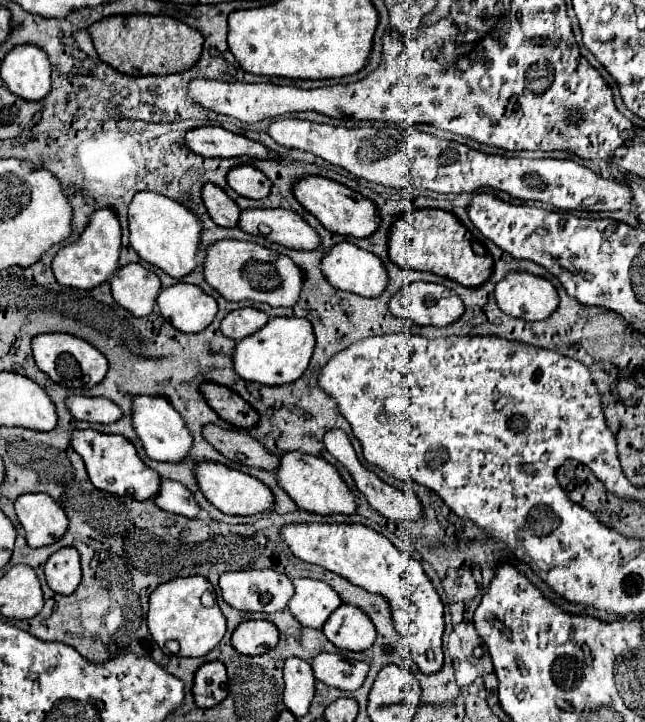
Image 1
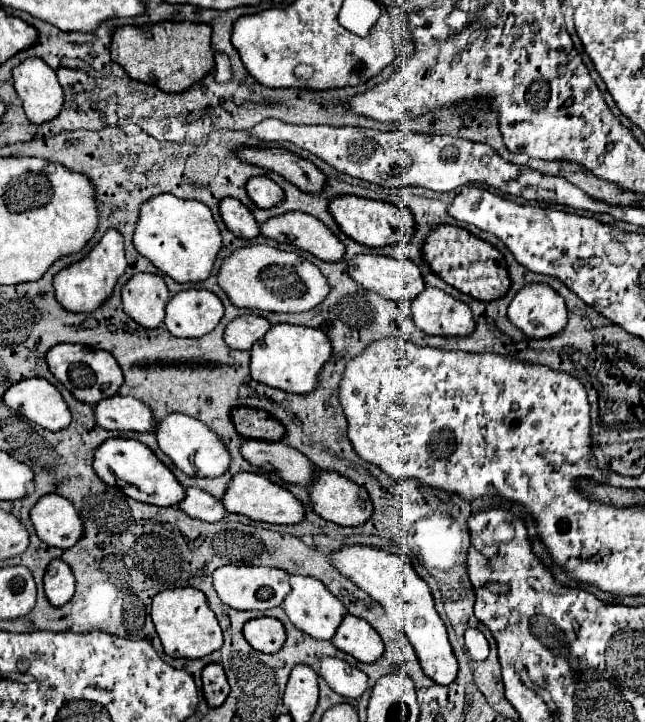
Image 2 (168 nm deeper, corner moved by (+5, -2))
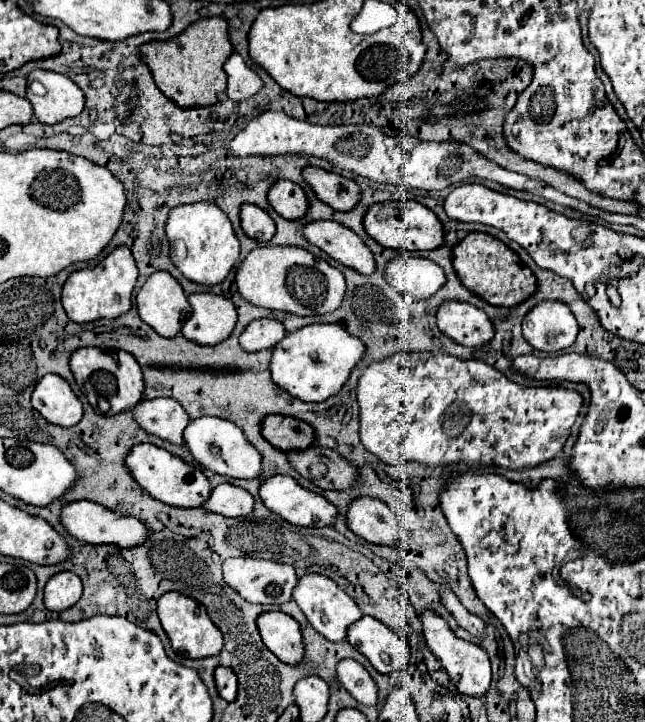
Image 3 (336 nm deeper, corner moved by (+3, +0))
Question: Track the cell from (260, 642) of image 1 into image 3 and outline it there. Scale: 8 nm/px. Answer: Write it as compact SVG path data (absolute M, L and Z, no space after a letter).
M262 613L258 617L258 629L264 645L286 665L300 665L304 659L304 639L300 623L282 613Z

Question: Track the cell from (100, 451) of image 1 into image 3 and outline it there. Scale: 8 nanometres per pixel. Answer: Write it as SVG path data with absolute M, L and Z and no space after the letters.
M152 443L136 445L126 457L126 465L142 489L146 489L154 499L174 505L174 507L200 507L200 505L204 505L204 501L208 501L208 497L214 489L202 469L186 463L184 459L180 459Z

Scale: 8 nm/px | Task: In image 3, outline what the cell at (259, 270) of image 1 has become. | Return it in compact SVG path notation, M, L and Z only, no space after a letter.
M260 247L248 253L236 273L240 295L266 309L294 315L326 315L340 307L346 293L344 275L328 261L302 247Z

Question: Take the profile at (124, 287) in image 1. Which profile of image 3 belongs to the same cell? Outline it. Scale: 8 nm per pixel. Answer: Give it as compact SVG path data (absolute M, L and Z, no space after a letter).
M166 271L148 277L136 301L140 319L162 337L176 337L192 311L184 289Z

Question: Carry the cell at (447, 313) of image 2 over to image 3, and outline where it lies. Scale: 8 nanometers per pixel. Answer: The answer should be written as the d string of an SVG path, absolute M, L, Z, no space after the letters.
M448 301L438 309L438 327L444 335L464 347L484 347L494 337L494 325L488 315L460 301Z

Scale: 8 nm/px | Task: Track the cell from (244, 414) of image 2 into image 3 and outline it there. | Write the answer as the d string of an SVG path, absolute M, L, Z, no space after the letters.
M268 415L262 421L264 437L282 451L304 451L316 443L314 429L302 419L286 415Z

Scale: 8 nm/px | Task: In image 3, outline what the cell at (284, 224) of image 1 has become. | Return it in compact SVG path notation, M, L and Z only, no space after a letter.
M316 221L304 227L304 237L338 263L356 269L362 275L376 271L374 253L368 245L352 229L336 221Z

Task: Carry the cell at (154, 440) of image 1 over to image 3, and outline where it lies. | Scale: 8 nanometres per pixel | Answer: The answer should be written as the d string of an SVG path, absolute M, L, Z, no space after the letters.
M218 417L194 419L184 431L184 439L186 439L186 447L202 465L202 469L212 469L220 475L238 477L238 479L256 479L262 475L262 453L246 439L244 431L232 421Z

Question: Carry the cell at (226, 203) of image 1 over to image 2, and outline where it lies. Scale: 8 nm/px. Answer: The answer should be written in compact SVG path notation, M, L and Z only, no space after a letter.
M232 197L220 199L220 215L226 229L236 237L244 237L244 239L258 237L256 219L252 217L250 209L246 209L238 199L232 199Z

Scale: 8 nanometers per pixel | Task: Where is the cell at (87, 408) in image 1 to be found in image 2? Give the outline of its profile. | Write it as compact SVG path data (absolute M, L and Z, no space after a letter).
M110 397L94 405L96 425L116 431L154 431L152 413L134 397Z

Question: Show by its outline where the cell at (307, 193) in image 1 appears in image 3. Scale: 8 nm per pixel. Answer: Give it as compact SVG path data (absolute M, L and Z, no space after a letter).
M388 201L376 203L364 215L364 227L380 245L402 251L432 251L444 245L444 229L440 219L418 201Z

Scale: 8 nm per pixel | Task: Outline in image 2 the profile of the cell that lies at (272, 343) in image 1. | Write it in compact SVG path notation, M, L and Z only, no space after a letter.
M278 323L272 325L270 331L258 339L258 343L250 349L250 377L254 381L266 383L270 387L288 391L288 393L308 393L316 387L316 377L320 367L330 359L330 341L318 329Z

